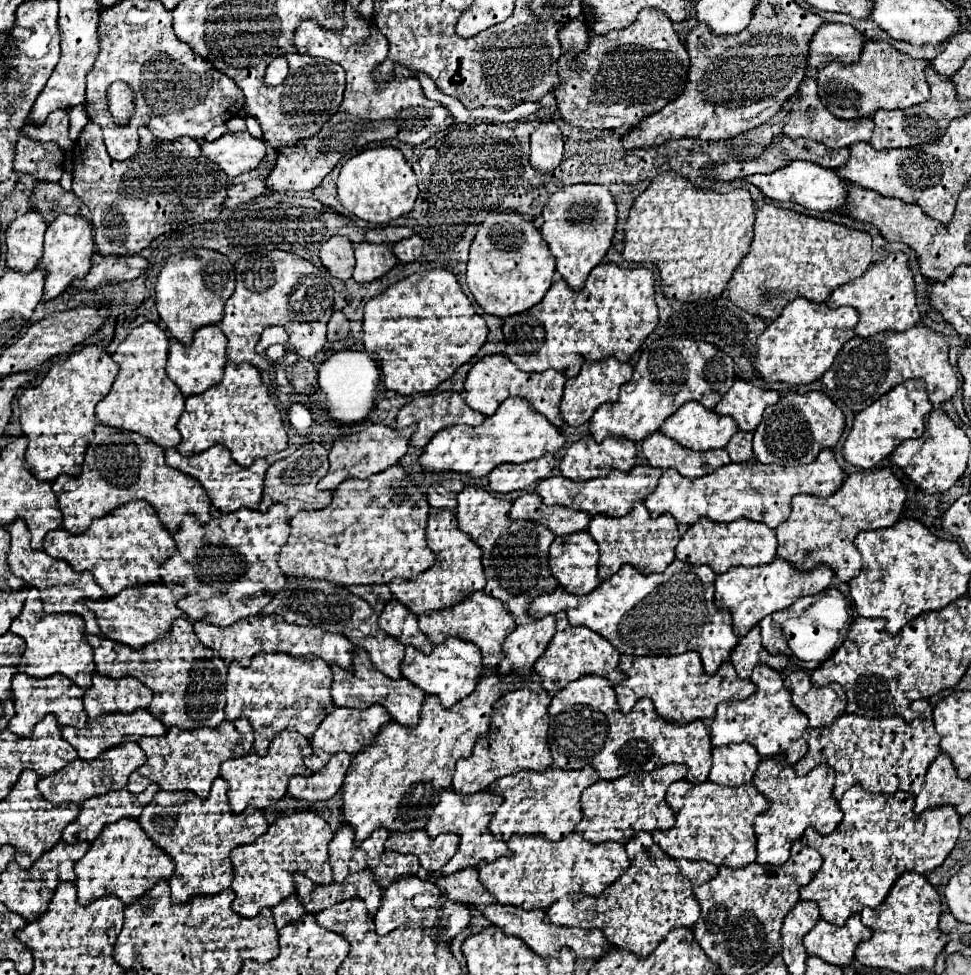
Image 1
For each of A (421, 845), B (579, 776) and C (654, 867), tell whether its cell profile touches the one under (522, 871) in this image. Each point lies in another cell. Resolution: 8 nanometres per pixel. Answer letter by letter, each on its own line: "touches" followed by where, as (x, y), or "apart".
A: apart
B: touches (539, 835)
C: touches (603, 890)

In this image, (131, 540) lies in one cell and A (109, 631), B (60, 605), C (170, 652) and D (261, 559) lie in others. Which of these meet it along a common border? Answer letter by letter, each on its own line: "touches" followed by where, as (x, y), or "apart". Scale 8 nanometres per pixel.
A: touches (132, 587)
B: touches (76, 571)
C: apart
D: touches (161, 566)

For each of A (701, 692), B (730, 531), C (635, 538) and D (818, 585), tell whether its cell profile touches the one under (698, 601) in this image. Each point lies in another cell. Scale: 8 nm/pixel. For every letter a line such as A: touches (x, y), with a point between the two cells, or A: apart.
A: touches (679, 654)
B: touches (697, 565)
C: touches (639, 570)
D: touches (723, 609)

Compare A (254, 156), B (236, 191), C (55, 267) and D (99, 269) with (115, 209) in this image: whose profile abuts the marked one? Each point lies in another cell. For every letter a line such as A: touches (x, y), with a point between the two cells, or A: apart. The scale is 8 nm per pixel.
A: touches (213, 162)
B: touches (226, 195)
C: touches (92, 236)
D: touches (118, 255)

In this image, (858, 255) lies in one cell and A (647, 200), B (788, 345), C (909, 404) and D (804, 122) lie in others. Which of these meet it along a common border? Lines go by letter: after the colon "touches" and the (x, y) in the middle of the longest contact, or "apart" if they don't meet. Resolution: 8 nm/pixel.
A: touches (747, 252)
B: touches (794, 299)
C: apart
D: apart

